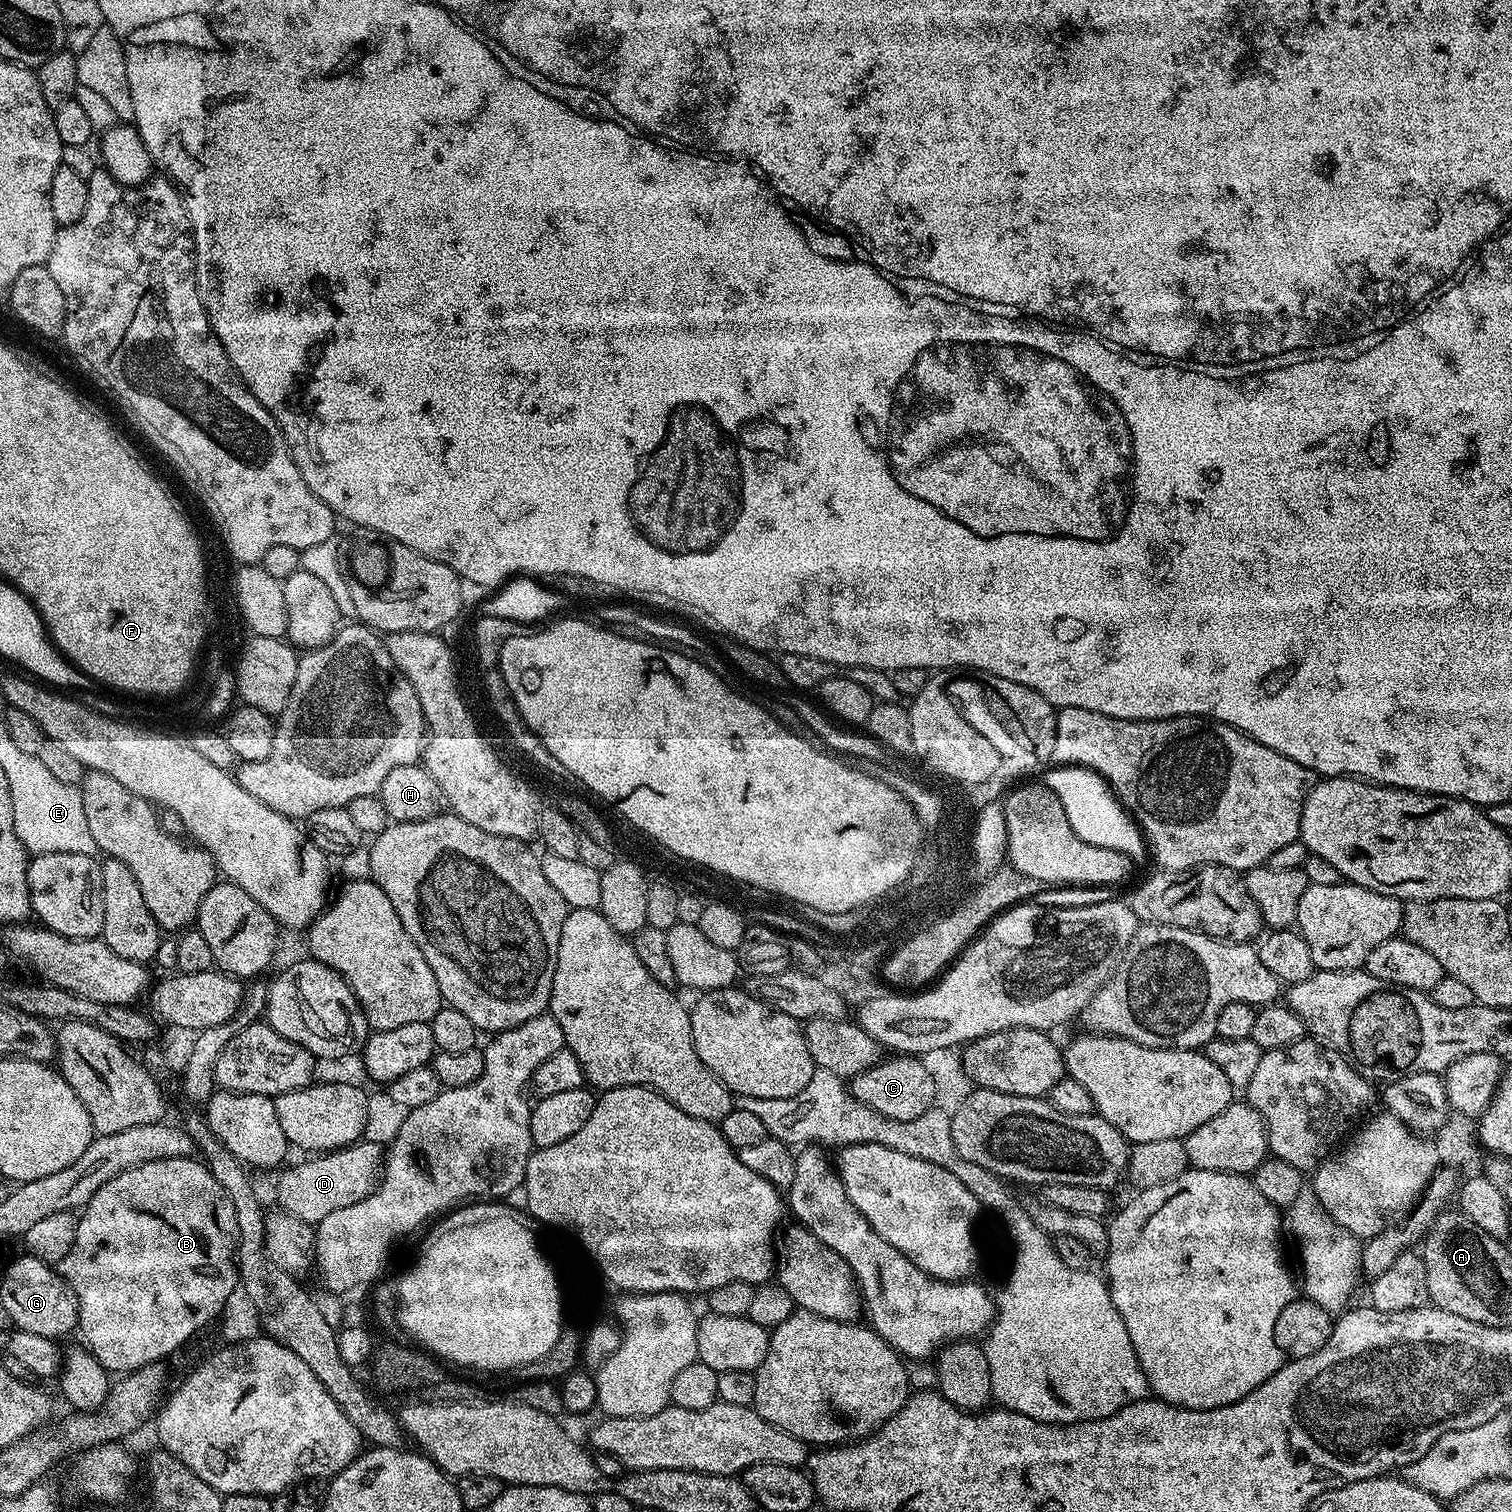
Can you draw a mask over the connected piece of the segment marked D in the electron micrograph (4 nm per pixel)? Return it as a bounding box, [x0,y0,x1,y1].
[276,1139,386,1226]

